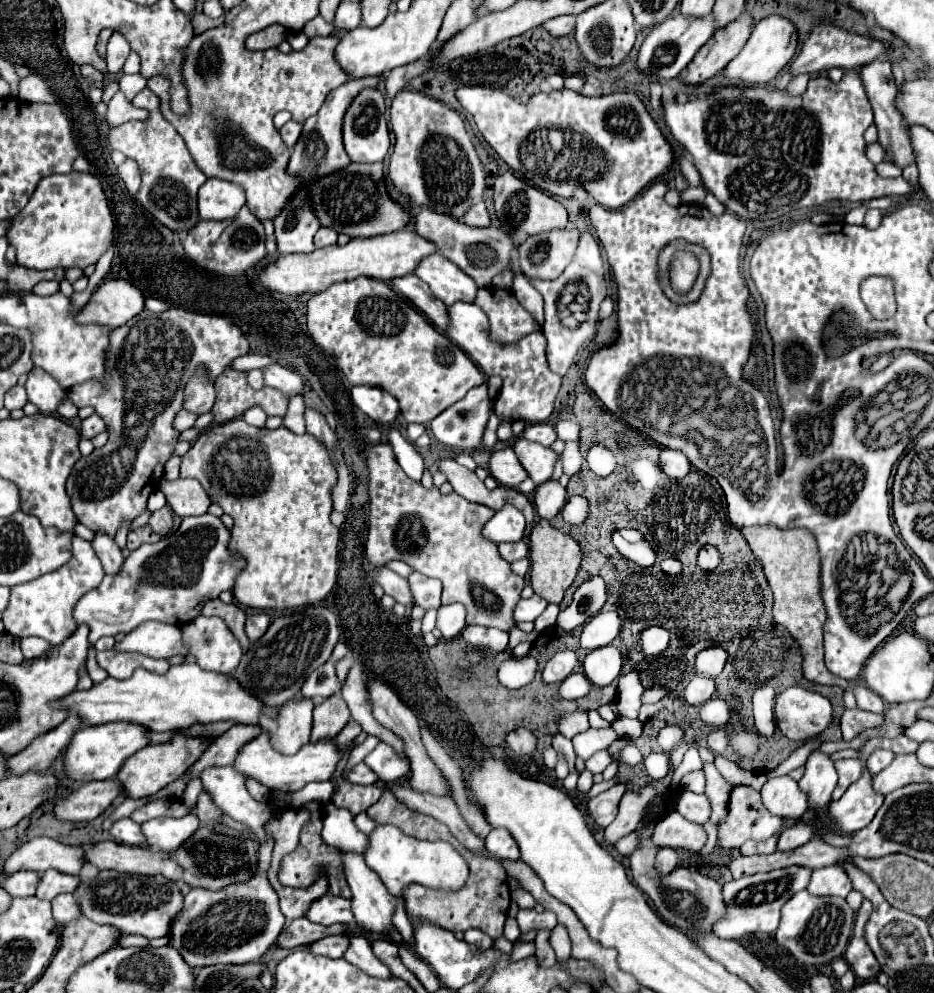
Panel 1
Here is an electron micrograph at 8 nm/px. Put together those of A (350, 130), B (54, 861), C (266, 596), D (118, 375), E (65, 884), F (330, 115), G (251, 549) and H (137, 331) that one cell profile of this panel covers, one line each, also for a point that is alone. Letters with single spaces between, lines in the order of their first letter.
A
B
C G
D H
E
F

